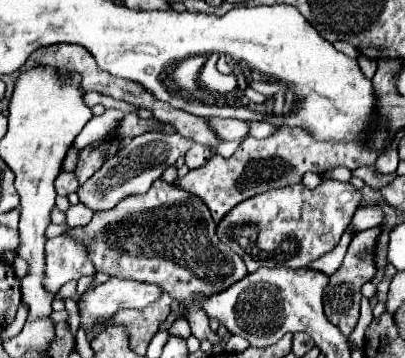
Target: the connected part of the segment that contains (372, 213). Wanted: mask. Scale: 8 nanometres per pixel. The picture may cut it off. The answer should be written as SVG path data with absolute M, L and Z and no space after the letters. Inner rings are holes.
M369 203L369 205L361 205L355 215L353 215L353 225L357 231L361 229L371 229L371 227L377 227L383 223L383 217L385 213L381 211L379 205L375 203Z

